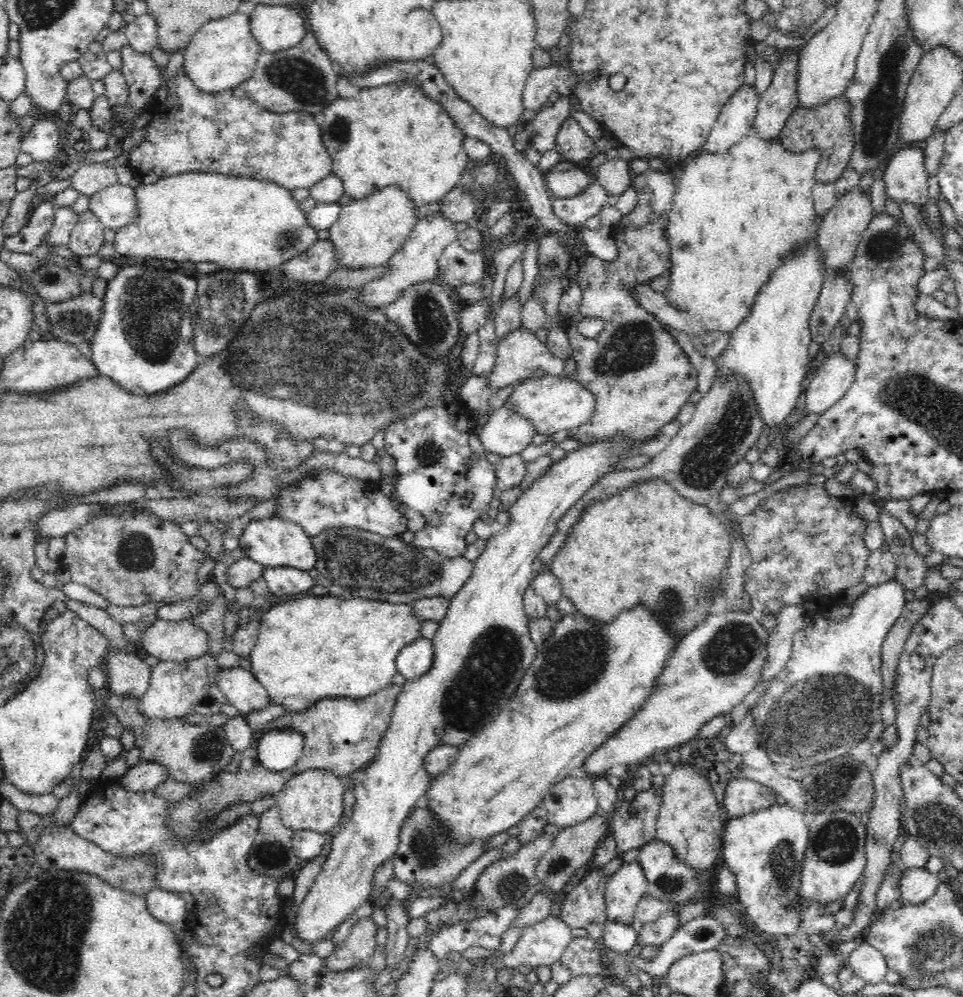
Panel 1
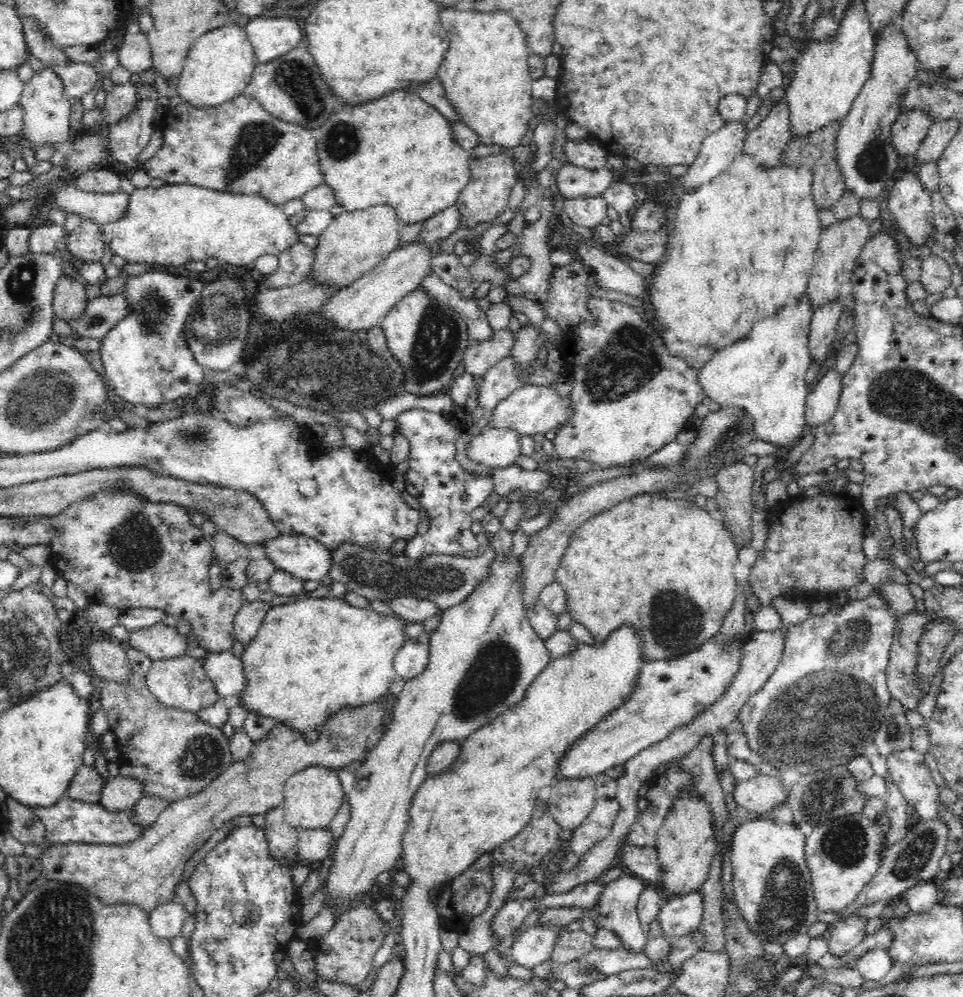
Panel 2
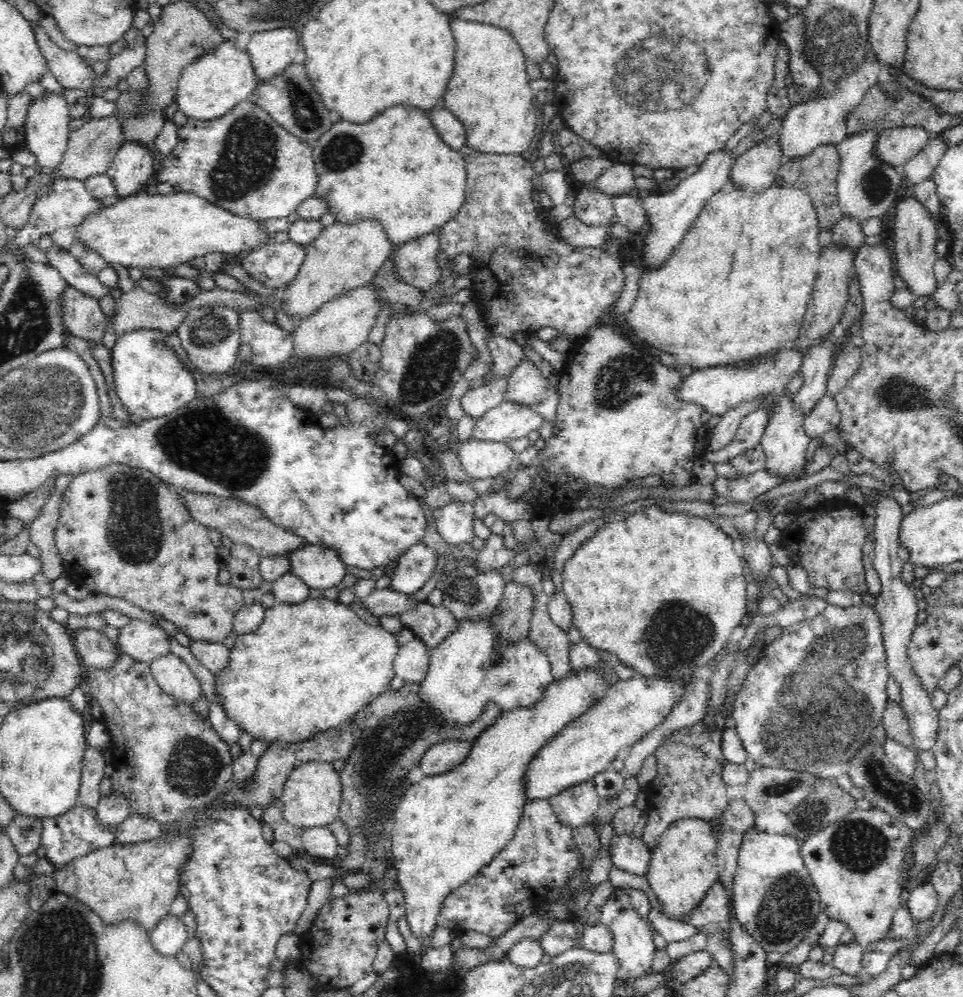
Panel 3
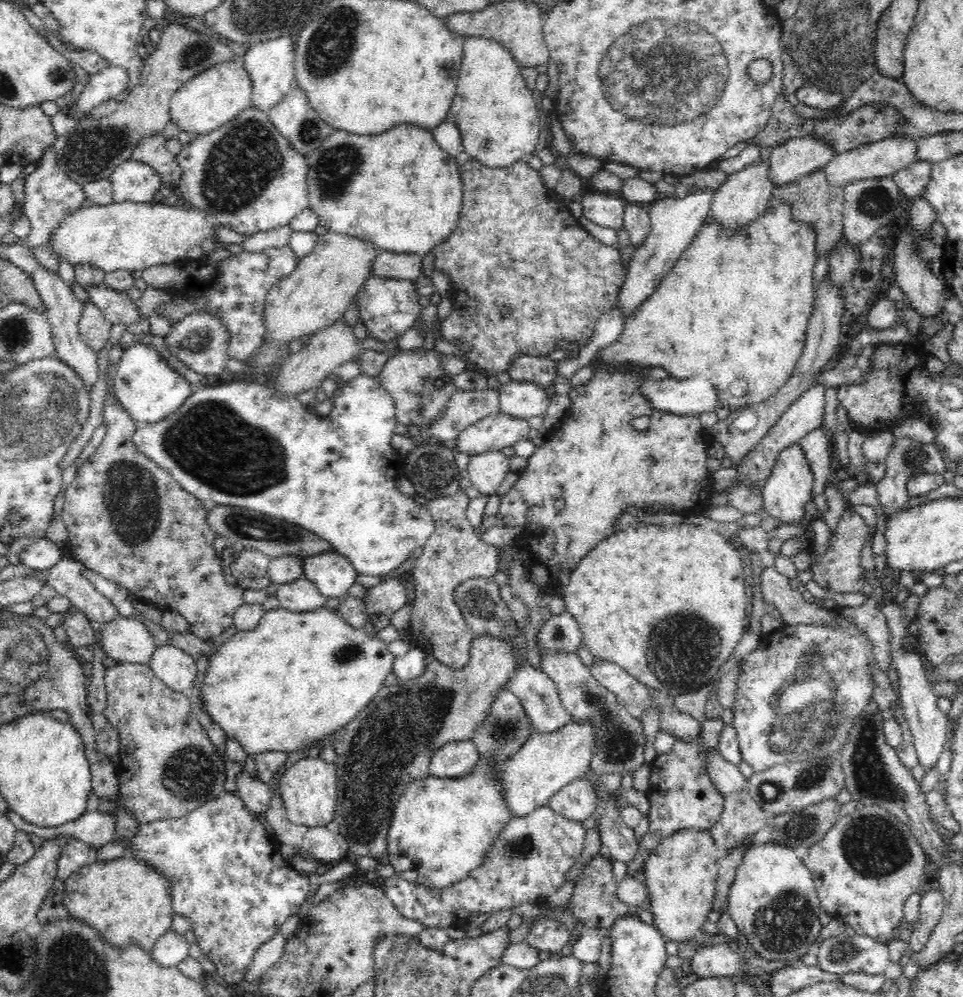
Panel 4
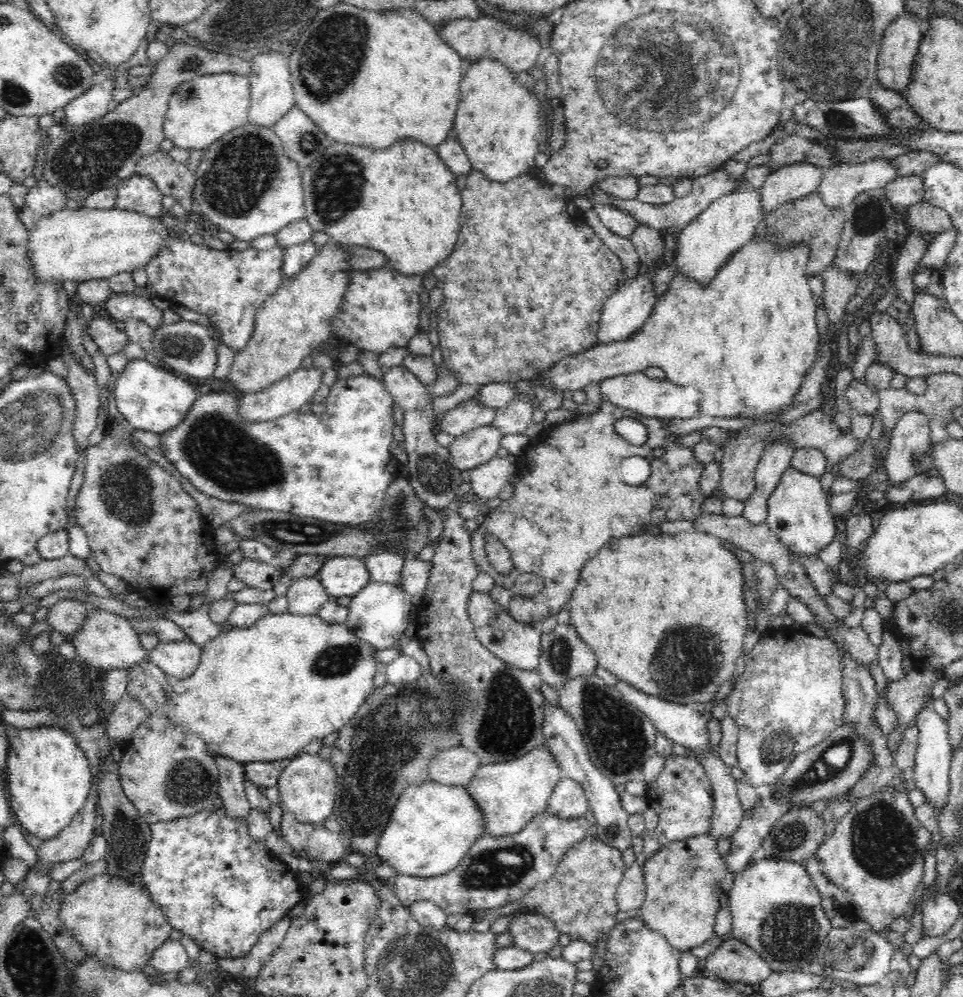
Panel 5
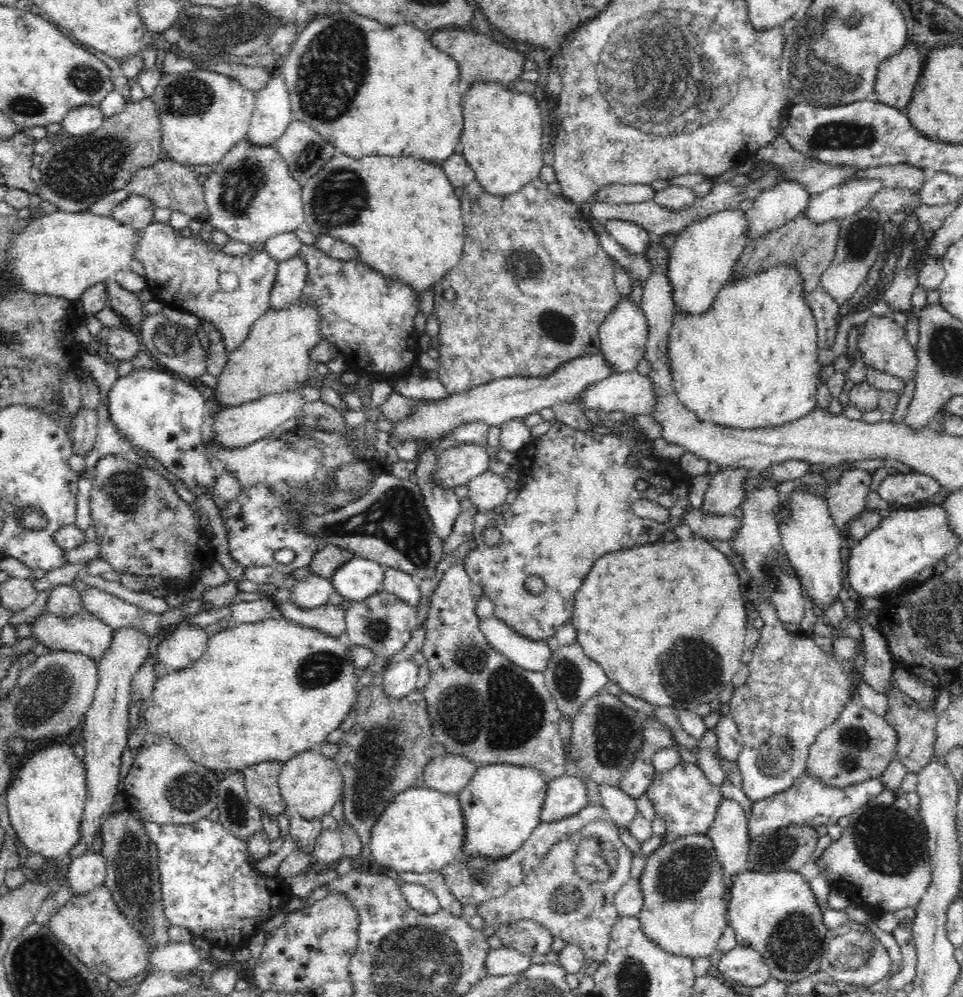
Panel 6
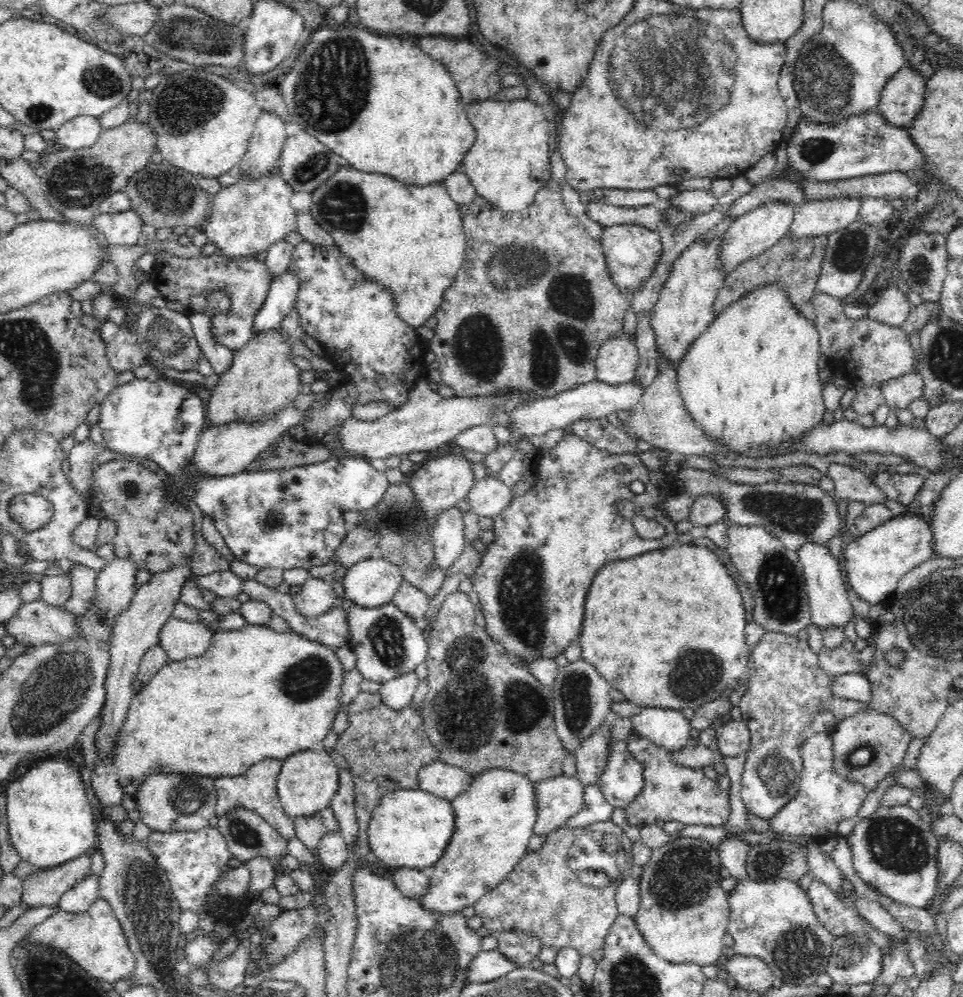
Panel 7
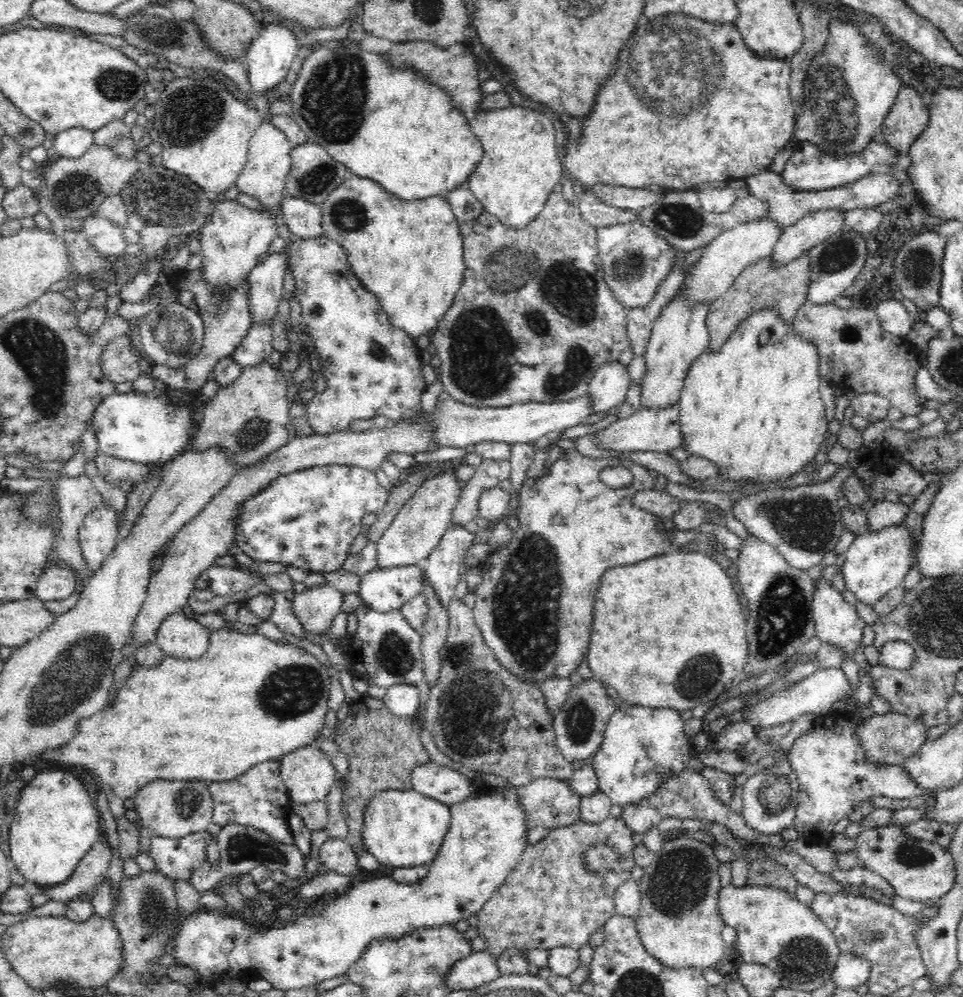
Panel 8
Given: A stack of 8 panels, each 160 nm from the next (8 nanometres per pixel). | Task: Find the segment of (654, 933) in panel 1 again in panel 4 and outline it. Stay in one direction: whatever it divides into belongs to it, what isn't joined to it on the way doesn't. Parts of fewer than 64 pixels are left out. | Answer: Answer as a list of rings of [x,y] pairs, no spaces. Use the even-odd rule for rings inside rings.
[[[750,840],[742,850],[734,850],[728,856],[723,856],[719,864],[719,872],[716,880],[715,896],[711,911],[716,913],[726,913],[728,910],[728,896],[733,881],[735,880],[738,868],[741,866],[743,855],[747,849],[753,846],[753,840]]]

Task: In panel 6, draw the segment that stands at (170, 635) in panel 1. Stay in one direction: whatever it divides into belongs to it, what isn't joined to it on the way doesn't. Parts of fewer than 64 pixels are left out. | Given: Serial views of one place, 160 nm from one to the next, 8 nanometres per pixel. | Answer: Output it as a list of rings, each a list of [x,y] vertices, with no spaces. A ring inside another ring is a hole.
[[[84,608],[71,617],[60,617],[54,615],[54,613],[45,612],[35,618],[33,624],[32,635],[52,651],[82,653],[82,655],[86,655],[96,662],[108,652],[116,632],[108,627],[104,620]]]

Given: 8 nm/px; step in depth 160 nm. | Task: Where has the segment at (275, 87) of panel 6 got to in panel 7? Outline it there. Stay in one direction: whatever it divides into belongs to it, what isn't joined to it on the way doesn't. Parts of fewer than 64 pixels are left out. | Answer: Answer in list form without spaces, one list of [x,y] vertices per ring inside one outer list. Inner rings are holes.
[[[261,110],[246,155],[238,165],[241,172],[246,176],[264,176],[277,168],[287,136],[286,122],[279,114]]]

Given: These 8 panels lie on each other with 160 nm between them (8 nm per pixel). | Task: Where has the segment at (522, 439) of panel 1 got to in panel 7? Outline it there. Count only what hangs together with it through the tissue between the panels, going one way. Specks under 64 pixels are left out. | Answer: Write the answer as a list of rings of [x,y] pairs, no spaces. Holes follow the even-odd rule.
[[[496,477],[475,480],[467,495],[470,510],[478,516],[494,516],[510,506],[517,491]]]

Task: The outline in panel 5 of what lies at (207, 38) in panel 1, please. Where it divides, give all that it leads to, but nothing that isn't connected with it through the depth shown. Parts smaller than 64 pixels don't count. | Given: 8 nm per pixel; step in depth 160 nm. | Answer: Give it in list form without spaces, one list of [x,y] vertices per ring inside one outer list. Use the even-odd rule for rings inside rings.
[[[235,72],[195,76],[183,82],[171,96],[165,116],[164,134],[178,148],[206,150],[226,132],[248,121],[251,102],[249,77]]]

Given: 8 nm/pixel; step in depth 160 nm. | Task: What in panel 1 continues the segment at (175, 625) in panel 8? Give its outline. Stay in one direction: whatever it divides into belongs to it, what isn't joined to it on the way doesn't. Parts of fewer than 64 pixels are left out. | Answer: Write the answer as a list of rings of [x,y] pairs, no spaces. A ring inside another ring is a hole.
[[[209,654],[177,663],[160,661],[153,667],[150,686],[138,704],[140,715],[144,715],[146,721],[153,721],[154,719],[180,719],[188,714],[204,716],[218,714],[221,712],[222,704],[227,703],[217,683],[220,670],[216,659]]]

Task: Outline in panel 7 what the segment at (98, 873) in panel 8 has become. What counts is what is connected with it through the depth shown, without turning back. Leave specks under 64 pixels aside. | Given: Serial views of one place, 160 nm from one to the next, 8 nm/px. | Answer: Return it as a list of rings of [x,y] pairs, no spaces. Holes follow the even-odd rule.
[[[88,854],[58,867],[35,870],[23,880],[21,904],[24,903],[27,910],[58,906],[62,896],[90,872],[91,859]]]

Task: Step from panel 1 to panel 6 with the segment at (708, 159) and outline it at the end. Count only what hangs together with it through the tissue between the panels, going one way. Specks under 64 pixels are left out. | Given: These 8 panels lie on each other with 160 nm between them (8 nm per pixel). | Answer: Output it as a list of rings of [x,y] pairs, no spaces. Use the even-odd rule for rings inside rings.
[[[786,262],[776,267],[770,267],[754,274],[748,274],[744,278],[735,278],[733,276],[718,290],[712,306],[706,312],[700,314],[690,314],[689,312],[675,312],[672,316],[672,328],[668,334],[667,358],[668,367],[672,374],[674,392],[678,395],[683,406],[691,412],[694,412],[700,421],[715,423],[724,427],[740,429],[758,429],[765,427],[774,427],[782,424],[799,420],[810,414],[812,409],[817,407],[816,401],[816,382],[818,382],[820,364],[819,345],[818,345],[818,327],[811,311],[810,305],[805,299],[805,290],[803,276],[795,267],[794,262]],[[604,353],[590,354],[559,365],[550,375],[544,377],[513,377],[495,379],[490,383],[475,387],[469,392],[448,395],[439,399],[436,404],[420,404],[416,412],[402,422],[396,423],[396,430],[391,436],[400,440],[412,438],[416,442],[436,443],[440,436],[450,435],[460,424],[482,422],[490,427],[500,427],[503,423],[513,419],[525,419],[528,415],[539,413],[545,408],[554,407],[558,402],[572,401],[590,386],[598,384],[614,374],[614,369],[606,361]]]

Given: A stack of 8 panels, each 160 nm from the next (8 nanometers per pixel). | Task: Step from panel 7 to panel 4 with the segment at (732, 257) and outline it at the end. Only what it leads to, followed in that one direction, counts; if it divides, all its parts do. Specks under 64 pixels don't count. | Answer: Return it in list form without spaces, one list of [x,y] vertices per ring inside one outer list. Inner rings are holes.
[[[817,134],[786,138],[769,156],[770,178],[775,186],[798,180],[822,166],[826,166],[836,149]]]

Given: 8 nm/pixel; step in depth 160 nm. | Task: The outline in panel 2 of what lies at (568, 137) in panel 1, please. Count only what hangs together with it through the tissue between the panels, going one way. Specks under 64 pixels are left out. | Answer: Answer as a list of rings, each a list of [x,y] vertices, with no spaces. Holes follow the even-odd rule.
[[[568,137],[563,146],[566,163],[588,168],[590,170],[608,167],[606,164],[607,152],[605,151],[605,148],[601,145],[593,145],[588,140],[576,140]]]

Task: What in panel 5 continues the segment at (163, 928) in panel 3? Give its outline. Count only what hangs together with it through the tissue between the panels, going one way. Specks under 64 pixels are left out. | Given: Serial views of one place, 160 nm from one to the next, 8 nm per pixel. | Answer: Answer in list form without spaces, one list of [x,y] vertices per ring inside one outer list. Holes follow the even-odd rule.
[[[166,939],[154,952],[149,961],[151,972],[168,978],[189,966],[190,958],[178,940]]]

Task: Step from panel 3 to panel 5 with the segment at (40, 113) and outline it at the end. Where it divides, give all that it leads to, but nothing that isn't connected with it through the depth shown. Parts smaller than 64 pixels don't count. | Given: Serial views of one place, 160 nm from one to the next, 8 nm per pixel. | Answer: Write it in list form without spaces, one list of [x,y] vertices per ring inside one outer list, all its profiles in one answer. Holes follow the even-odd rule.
[[[42,176],[41,180],[36,180],[35,184],[28,188],[25,205],[34,212],[37,218],[42,218],[66,209],[66,202],[69,199],[67,192],[52,186]]]

